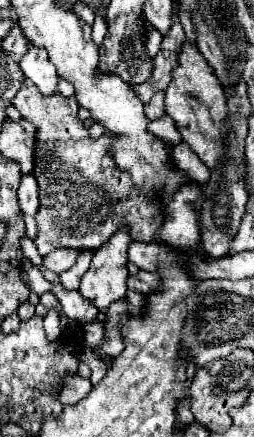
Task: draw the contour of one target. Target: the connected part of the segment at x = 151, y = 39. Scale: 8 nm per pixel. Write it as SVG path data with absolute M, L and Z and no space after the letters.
M144 21L142 23L142 27L144 27L144 33L146 33L146 45L148 45L148 59L154 59L156 57L156 53L160 51L160 41L162 41L162 35L148 23L148 21Z

